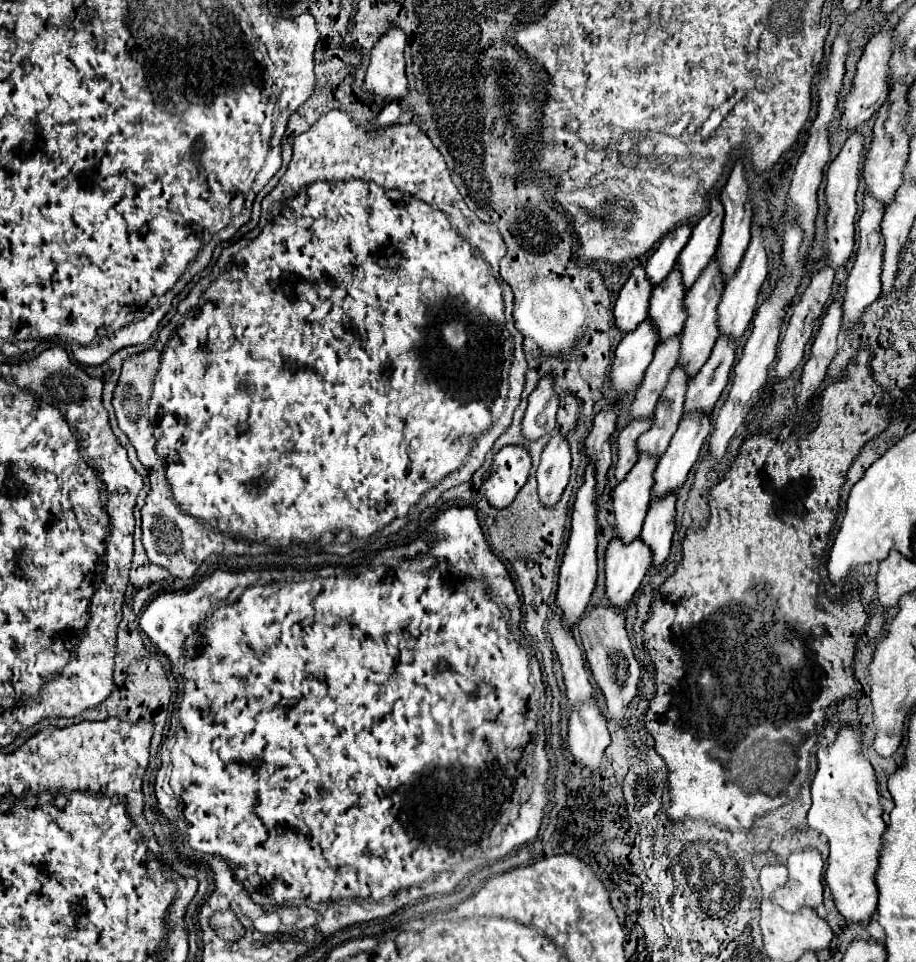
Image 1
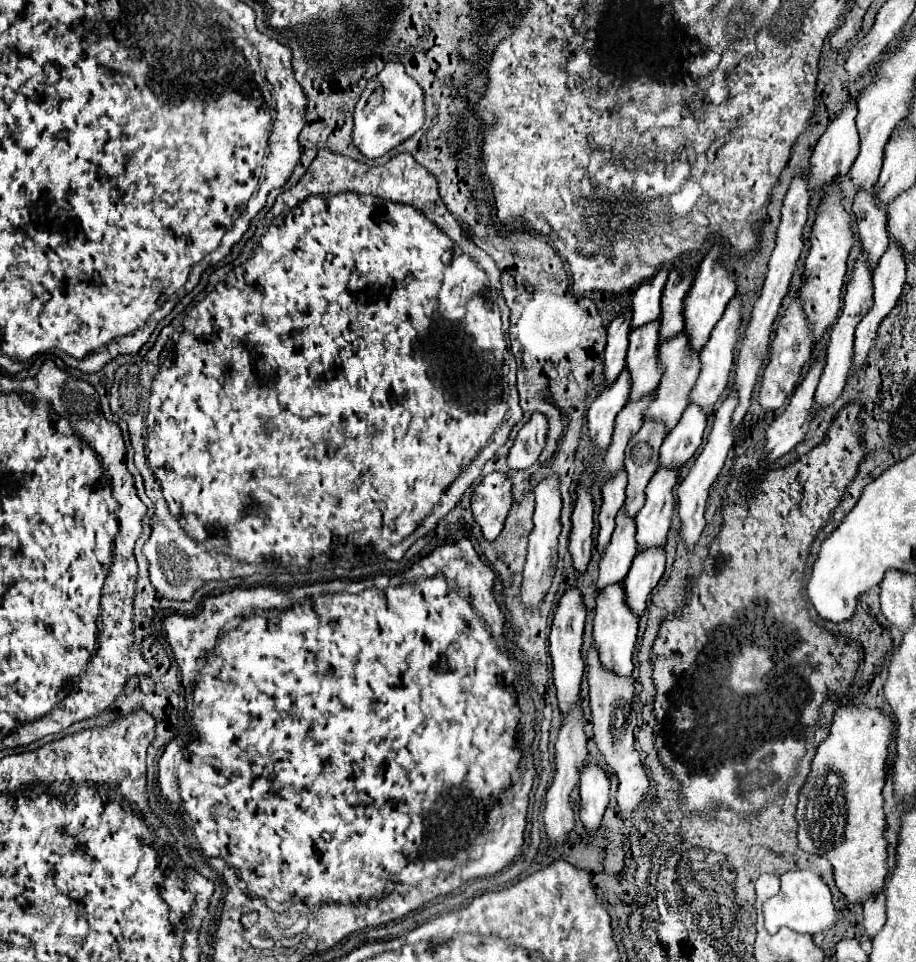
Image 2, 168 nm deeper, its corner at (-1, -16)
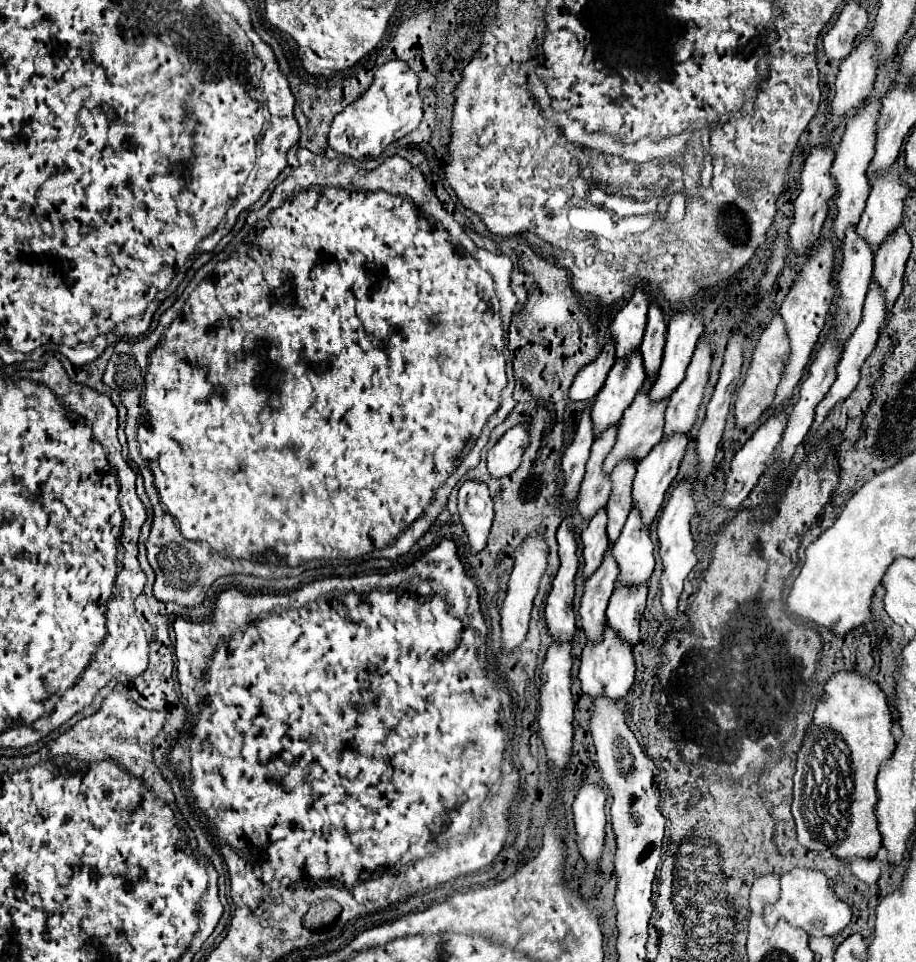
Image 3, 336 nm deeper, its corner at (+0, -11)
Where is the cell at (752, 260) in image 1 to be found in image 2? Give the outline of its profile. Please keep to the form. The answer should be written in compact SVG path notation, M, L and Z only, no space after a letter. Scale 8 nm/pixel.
M734 298L726 306L724 316L718 320L718 324L714 326L714 330L710 334L710 340L706 342L706 346L700 352L702 370L700 370L700 376L698 376L694 388L692 388L690 396L688 396L690 404L698 404L700 408L708 410L708 408L714 406L714 402L724 392L724 388L728 384L730 370L732 370L732 362L734 362L734 346L736 346L736 340L738 340L738 326L740 326L740 298Z

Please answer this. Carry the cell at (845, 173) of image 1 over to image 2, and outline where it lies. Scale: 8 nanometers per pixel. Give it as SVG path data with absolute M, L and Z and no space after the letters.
M828 188L828 194L822 198L818 208L818 218L812 226L810 236L810 250L804 262L804 278L798 298L802 300L804 314L810 322L814 344L822 340L828 326L834 324L840 312L840 292L844 284L846 274L846 258L850 254L850 248L854 244L854 232L852 232L852 218L840 204L840 194L832 188Z

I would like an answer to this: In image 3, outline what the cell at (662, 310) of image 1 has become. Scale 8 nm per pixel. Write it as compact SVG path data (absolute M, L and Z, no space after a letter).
M633 349L629 357L615 361L591 411L595 437L607 427L621 421L623 411L633 403L643 381L645 381L645 367L641 363L639 349Z

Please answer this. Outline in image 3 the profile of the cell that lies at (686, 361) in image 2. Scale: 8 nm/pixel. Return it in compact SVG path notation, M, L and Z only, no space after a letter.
M645 379L645 383L643 383L643 387L641 387L641 391L639 391L639 395L637 395L637 399L633 401L633 405L629 407L629 409L625 409L625 415L623 415L623 419L621 419L621 427L619 427L619 435L617 435L617 443L615 443L615 447L613 447L613 451L611 451L611 455L605 459L605 471L613 471L613 467L621 461L621 459L625 459L627 455L631 455L631 457L635 457L637 461L641 461L661 439L663 439L663 427L665 427L665 407L667 407L667 403L669 403L669 397L665 397L665 399L661 399L661 401L653 401L651 397L649 397L649 391L653 389L653 385L655 385L655 379Z

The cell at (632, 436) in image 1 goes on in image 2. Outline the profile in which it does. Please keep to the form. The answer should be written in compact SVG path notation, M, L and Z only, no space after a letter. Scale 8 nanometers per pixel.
M624 470L618 472L612 480L608 480L602 488L602 506L600 506L600 514L598 514L600 532L598 532L598 540L596 540L598 552L604 552L604 548L610 542L610 536L614 532L614 518L624 504L624 490L626 490L626 472Z

